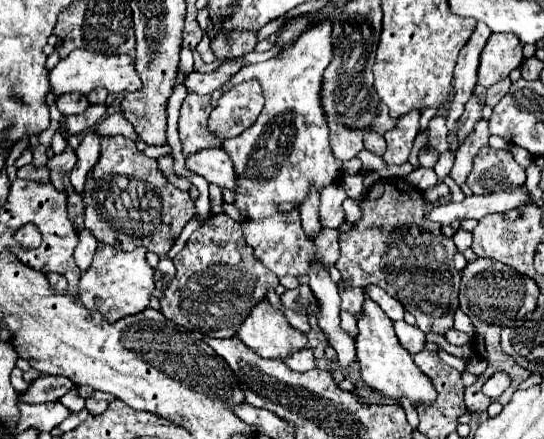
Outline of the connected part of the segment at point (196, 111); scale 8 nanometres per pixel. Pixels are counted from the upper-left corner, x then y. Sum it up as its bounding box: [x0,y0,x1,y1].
[180,93,222,155]

